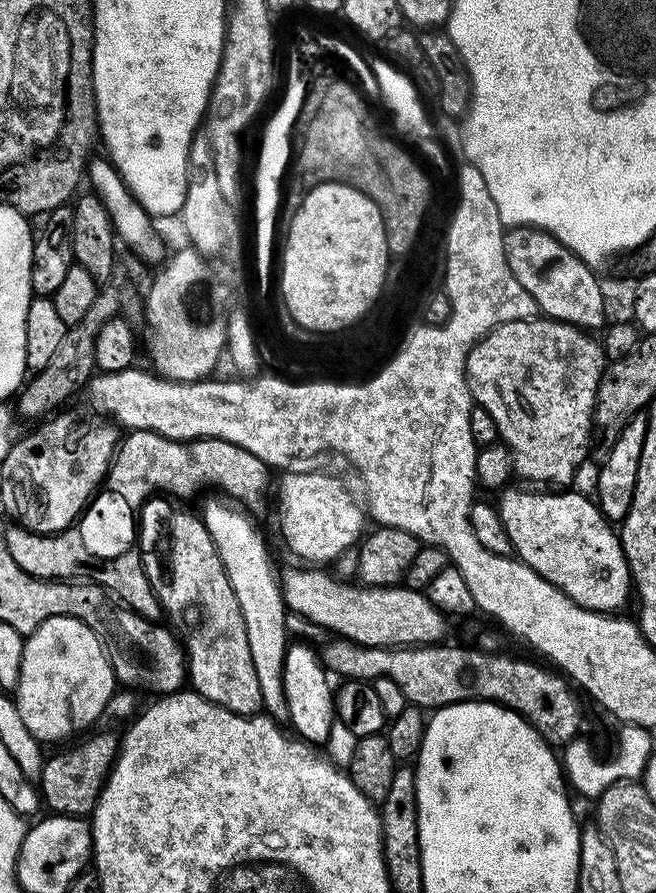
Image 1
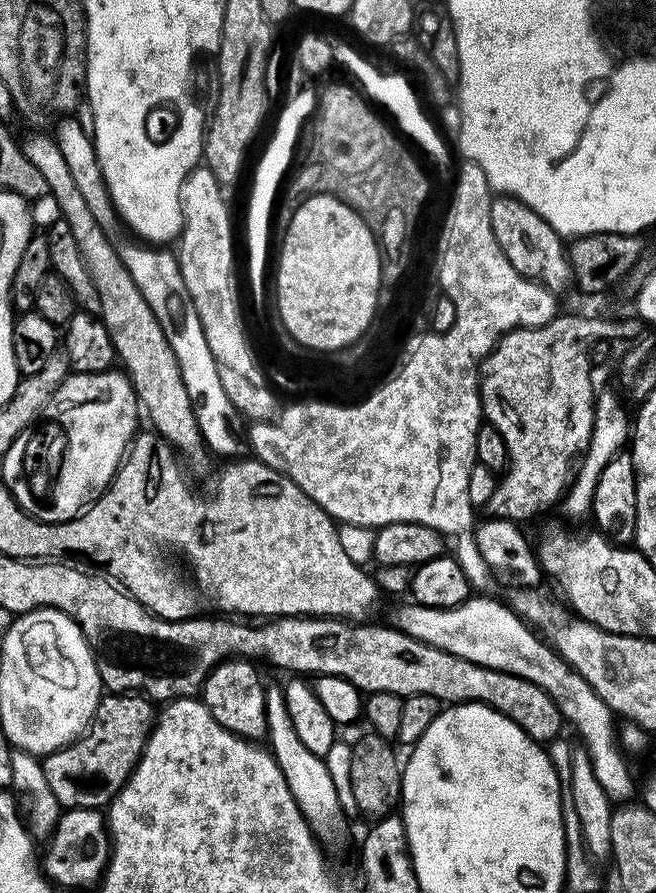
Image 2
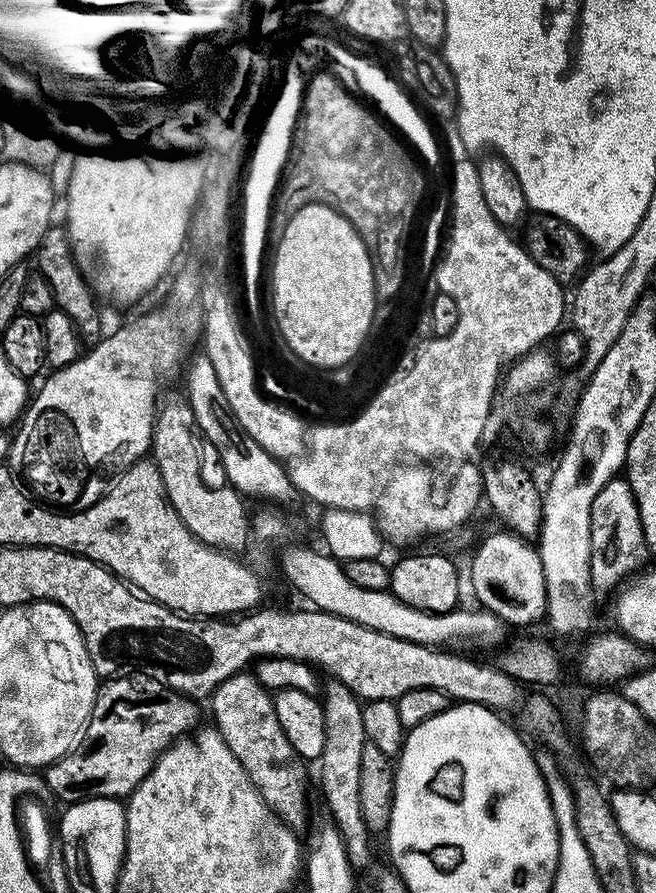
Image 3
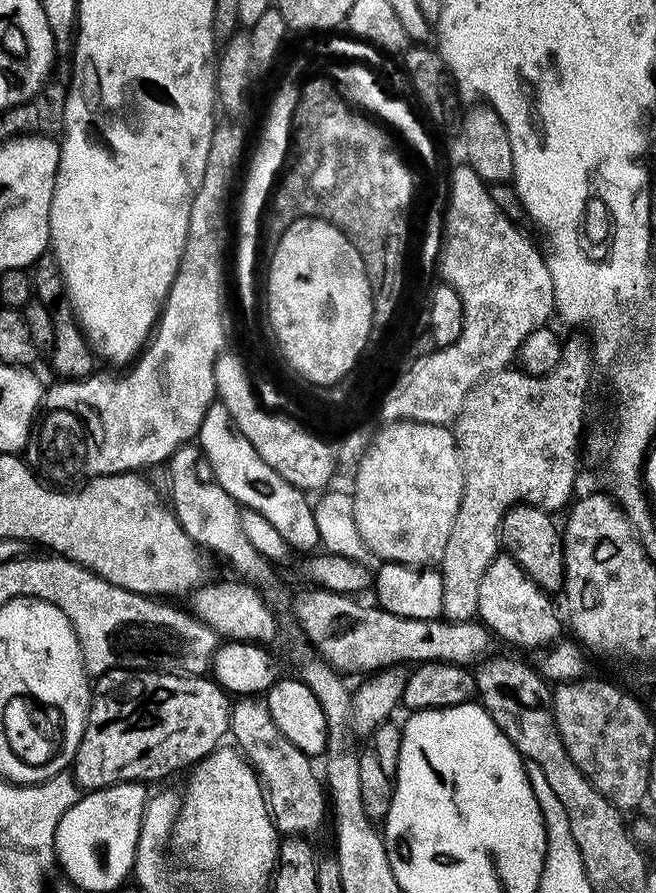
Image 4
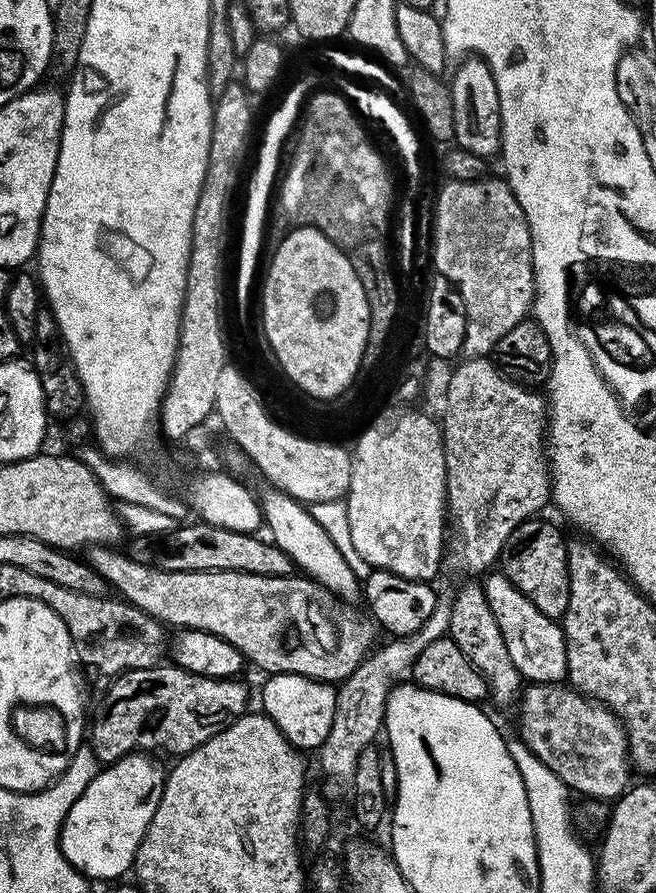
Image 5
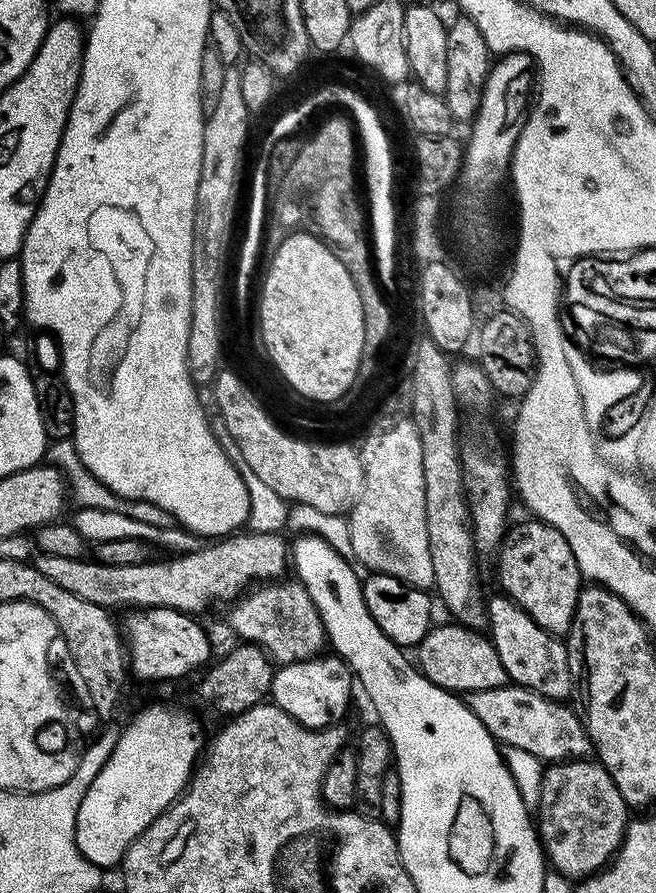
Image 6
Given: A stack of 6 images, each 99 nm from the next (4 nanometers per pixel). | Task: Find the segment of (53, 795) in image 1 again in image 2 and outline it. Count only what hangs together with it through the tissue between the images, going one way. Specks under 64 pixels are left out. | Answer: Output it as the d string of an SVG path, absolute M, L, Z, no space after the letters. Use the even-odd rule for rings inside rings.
M104 694L101 695L100 705L92 715L92 723L86 731L77 736L71 744L60 748L57 752L50 752L43 757L46 783L50 790L54 790L54 798L58 798L61 809L94 808L103 809L112 803L116 793L123 788L129 776L136 768L148 735L152 732L154 723L154 704L143 694Z

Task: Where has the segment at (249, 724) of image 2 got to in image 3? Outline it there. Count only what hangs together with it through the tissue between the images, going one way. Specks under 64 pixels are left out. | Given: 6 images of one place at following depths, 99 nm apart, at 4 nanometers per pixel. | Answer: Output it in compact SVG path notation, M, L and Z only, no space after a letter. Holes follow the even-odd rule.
M237 674L226 678L213 690L212 716L216 731L222 734L230 754L238 758L250 782L260 792L265 804L293 830L300 830L308 816L308 800L304 797L305 761L296 755L282 722L278 722L273 693L261 686L252 674Z

